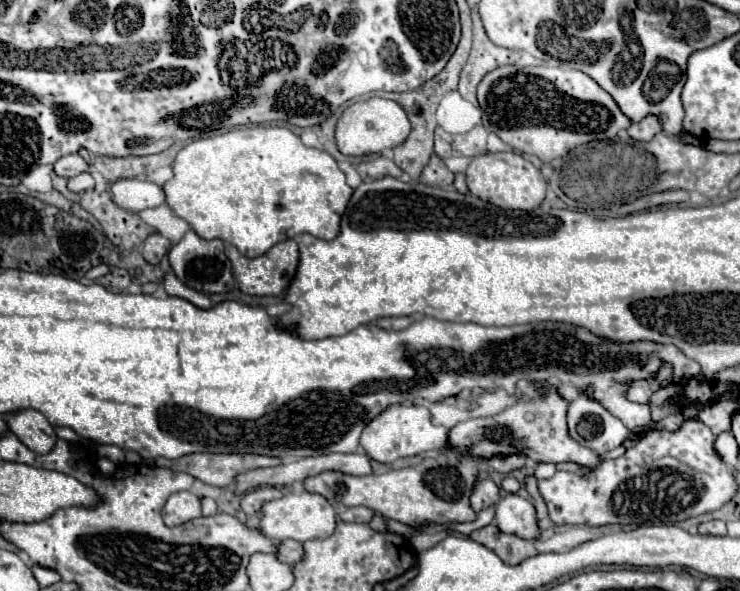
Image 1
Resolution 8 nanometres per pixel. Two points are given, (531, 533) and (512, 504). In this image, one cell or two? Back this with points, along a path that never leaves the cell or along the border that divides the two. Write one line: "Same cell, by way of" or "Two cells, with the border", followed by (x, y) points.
Same cell, by way of (528, 512)

